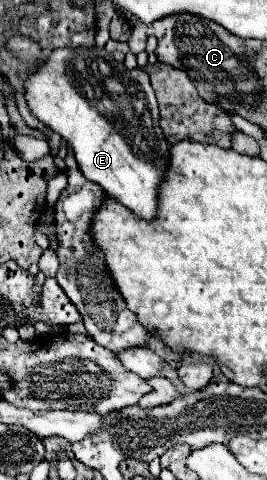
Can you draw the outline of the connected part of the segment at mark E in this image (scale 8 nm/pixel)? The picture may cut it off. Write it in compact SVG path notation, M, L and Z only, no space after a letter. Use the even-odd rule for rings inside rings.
M58 48L42 66L28 72L24 80L24 96L32 116L58 132L72 146L76 162L88 180L100 184L110 198L118 200L144 220L152 220L156 216L158 184L168 170L170 146L162 134L158 102L144 70L126 70L106 50Z

